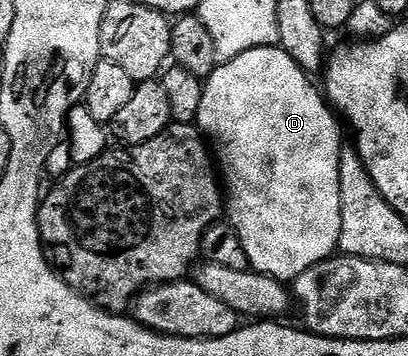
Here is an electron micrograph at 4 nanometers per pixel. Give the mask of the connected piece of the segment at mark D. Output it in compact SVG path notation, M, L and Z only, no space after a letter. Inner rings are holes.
M279 45L272 47L256 47L234 59L224 60L203 83L203 101L199 105L196 126L211 144L224 190L227 192L227 222L235 229L239 241L243 245L243 253L247 253L250 268L261 275L270 275L273 279L292 281L307 269L334 258L341 241L341 194L339 193L339 165L341 164L341 127L338 116L327 102L312 78L306 75L287 52Z

